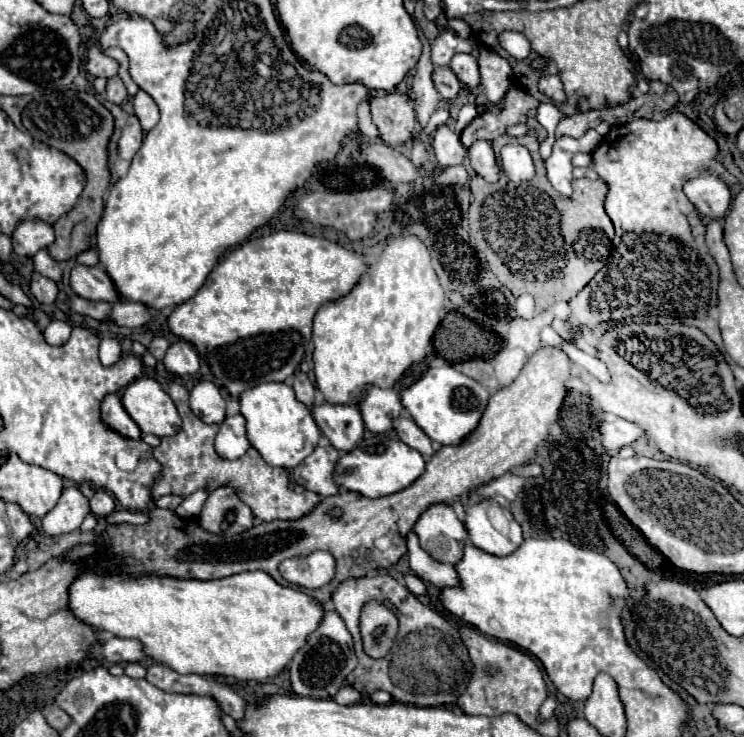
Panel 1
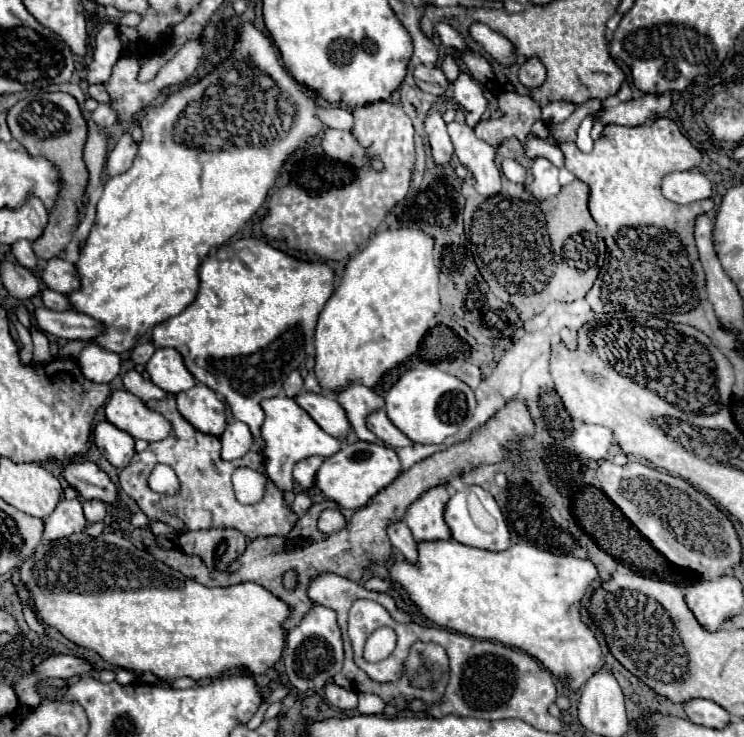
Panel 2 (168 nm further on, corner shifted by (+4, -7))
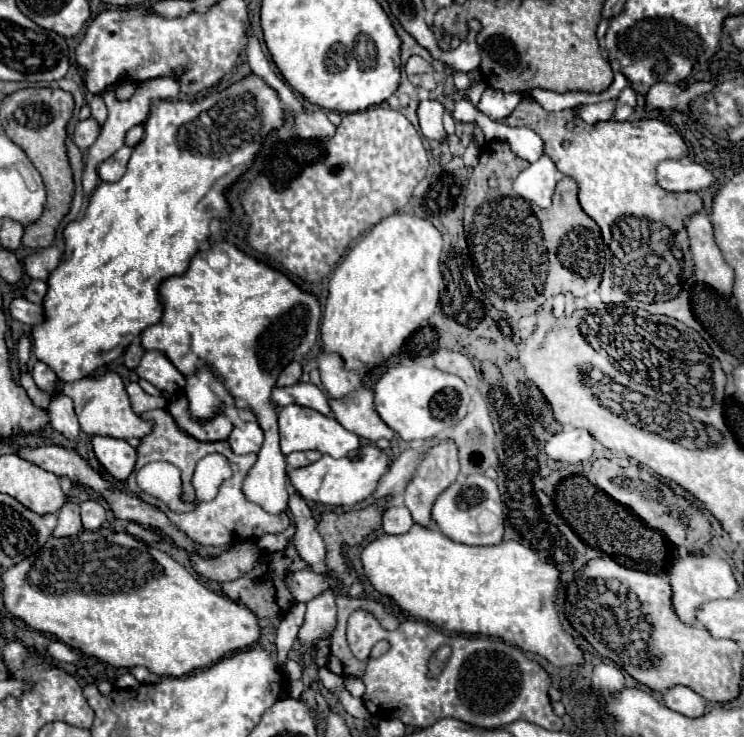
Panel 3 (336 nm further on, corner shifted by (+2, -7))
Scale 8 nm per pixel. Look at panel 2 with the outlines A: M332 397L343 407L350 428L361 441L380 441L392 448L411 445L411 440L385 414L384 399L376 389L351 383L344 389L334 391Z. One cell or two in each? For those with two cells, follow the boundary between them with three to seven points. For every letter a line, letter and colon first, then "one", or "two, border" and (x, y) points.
A: two, border (383, 408), (380, 407), (373, 410), (365, 418), (366, 426), (377, 440)

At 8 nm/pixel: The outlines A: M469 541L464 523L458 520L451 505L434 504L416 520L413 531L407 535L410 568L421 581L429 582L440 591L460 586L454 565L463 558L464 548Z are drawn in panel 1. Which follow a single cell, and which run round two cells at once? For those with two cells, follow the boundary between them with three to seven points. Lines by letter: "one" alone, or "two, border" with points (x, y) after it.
A: two, border (414, 530), (418, 544), (425, 551), (434, 559), (453, 565)

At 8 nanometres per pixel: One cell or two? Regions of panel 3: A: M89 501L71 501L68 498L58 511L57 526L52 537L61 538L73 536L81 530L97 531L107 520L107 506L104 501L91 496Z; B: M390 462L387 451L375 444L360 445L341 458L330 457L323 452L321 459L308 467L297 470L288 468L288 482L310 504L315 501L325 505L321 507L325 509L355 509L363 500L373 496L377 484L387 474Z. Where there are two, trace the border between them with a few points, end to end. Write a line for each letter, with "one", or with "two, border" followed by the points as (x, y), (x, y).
A: two, border (80, 501), (79, 513), (84, 529)
B: one

